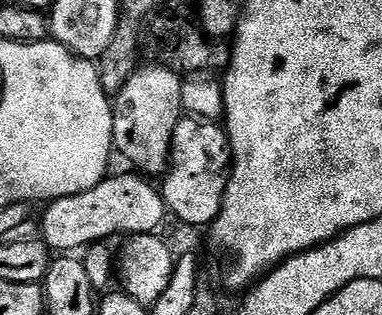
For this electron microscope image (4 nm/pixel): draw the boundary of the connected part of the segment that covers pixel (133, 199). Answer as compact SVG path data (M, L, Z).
M113 174L104 177L97 187L81 194L50 201L42 220L39 220L39 232L48 249L67 254L109 240L115 234L132 236L156 233L164 216L167 216L163 195L149 184L148 179L133 174Z

